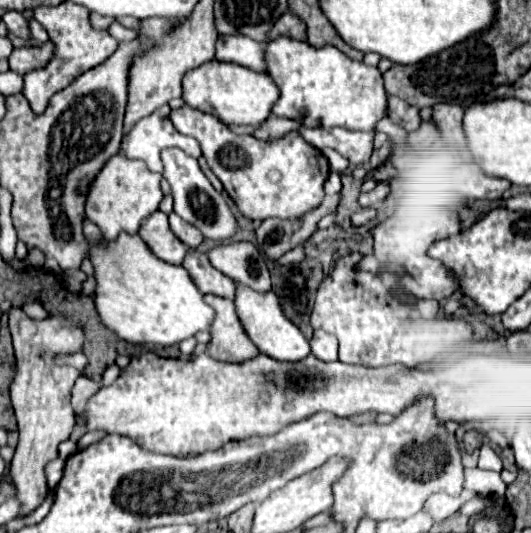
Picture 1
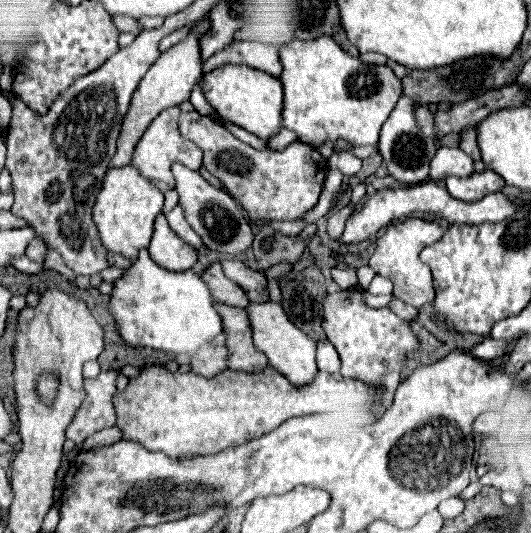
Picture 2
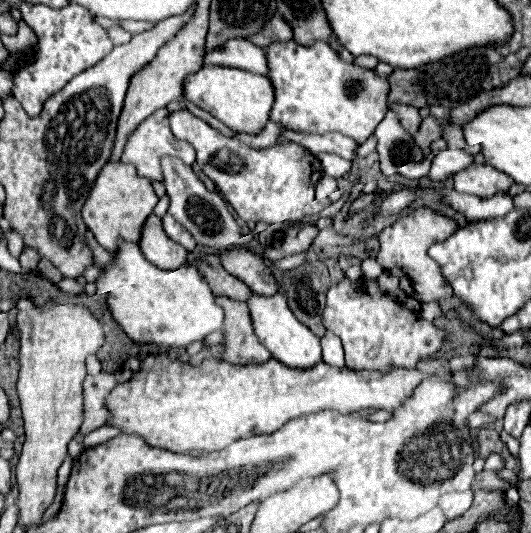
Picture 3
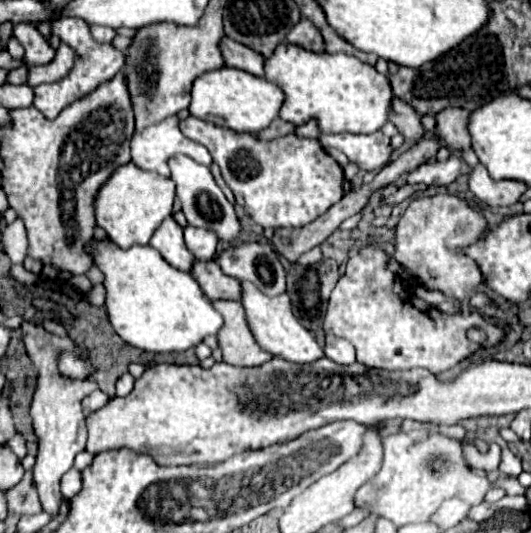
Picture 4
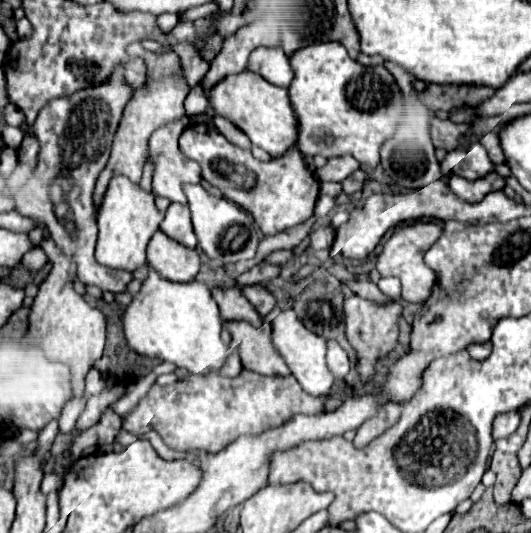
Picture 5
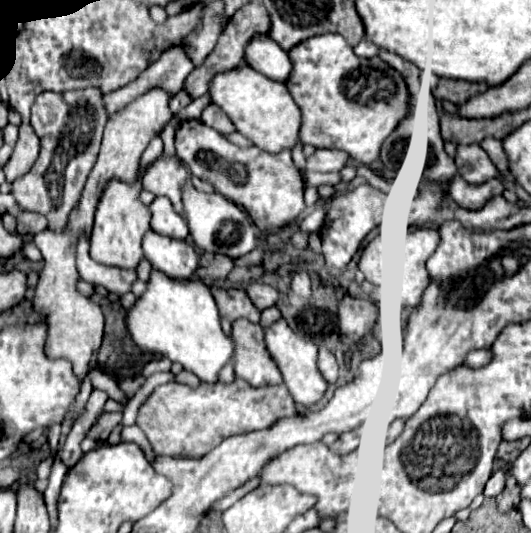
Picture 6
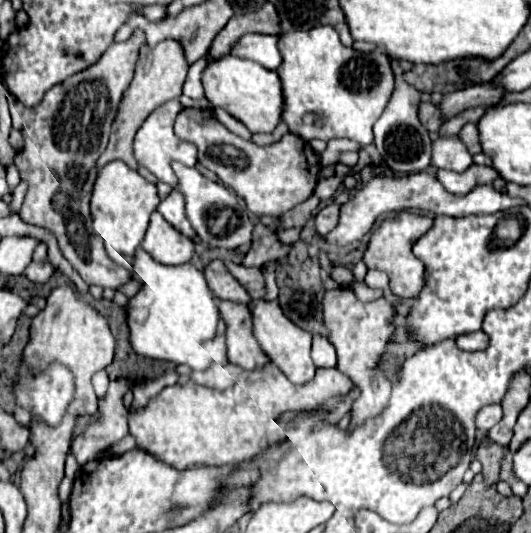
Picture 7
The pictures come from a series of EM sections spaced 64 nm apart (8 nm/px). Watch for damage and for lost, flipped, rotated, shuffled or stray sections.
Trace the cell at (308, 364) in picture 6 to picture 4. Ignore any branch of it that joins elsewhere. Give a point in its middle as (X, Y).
(271, 320)

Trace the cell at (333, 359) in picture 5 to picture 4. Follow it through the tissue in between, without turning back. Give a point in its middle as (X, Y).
(341, 351)

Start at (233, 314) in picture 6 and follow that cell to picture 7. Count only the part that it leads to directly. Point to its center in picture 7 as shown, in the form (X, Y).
(222, 285)

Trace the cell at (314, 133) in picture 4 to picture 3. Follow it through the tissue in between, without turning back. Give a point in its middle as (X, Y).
(269, 137)

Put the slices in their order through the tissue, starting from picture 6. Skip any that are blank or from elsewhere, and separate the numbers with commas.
6, 5, 7, 2, 3, 1, 4

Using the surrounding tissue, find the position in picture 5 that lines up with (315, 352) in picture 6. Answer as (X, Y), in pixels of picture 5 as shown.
(328, 349)

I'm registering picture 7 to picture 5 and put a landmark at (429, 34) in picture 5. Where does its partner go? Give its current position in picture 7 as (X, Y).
(423, 17)

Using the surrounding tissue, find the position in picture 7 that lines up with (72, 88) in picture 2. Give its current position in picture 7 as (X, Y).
(66, 79)

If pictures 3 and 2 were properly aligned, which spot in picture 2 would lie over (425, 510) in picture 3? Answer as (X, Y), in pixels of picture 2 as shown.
(419, 512)

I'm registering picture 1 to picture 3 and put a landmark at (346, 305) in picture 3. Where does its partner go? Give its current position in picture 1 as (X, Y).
(340, 307)

